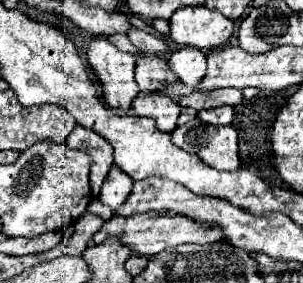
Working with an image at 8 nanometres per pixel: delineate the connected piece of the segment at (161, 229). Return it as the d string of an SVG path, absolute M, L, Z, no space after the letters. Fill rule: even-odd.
M145 212L145 214L135 214L135 216L113 216L111 220L107 220L103 224L103 228L99 232L93 234L93 242L101 244L107 238L117 236L121 240L123 246L127 246L131 252L137 252L139 256L153 256L163 252L165 248L175 248L179 244L185 242L195 242L195 244L209 244L209 242L217 242L223 240L221 230L217 230L215 226L201 226L189 218L183 218L179 214L167 214L167 212Z

